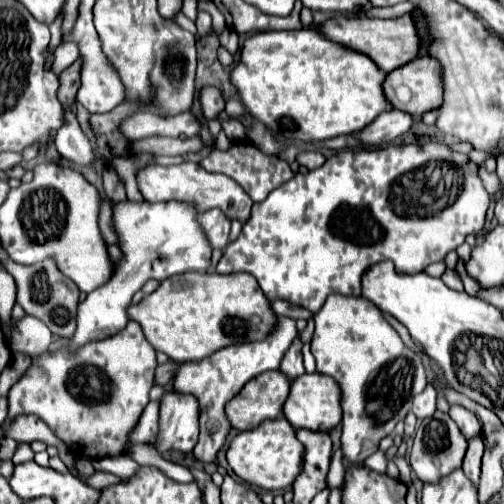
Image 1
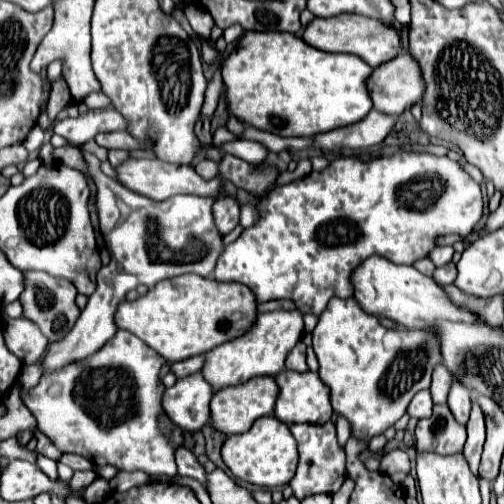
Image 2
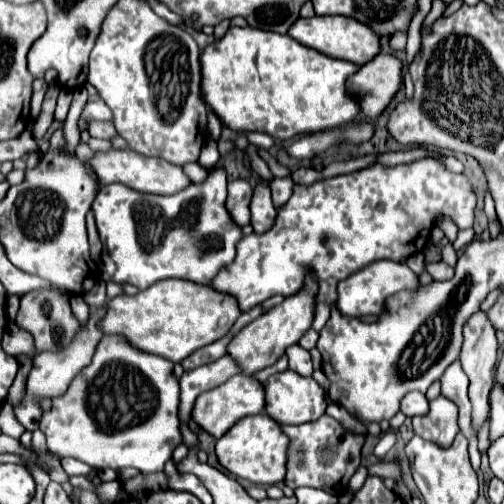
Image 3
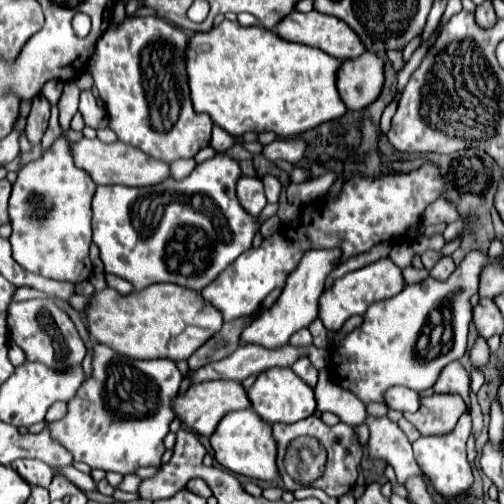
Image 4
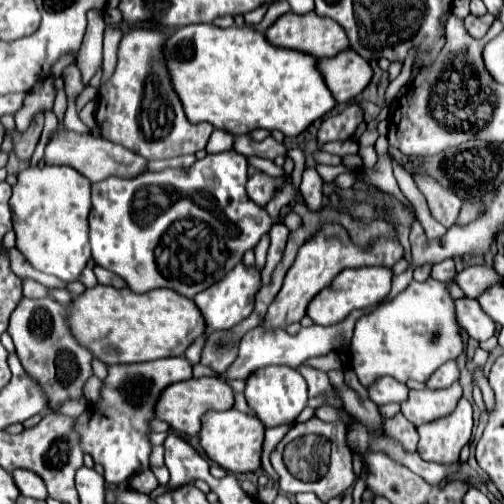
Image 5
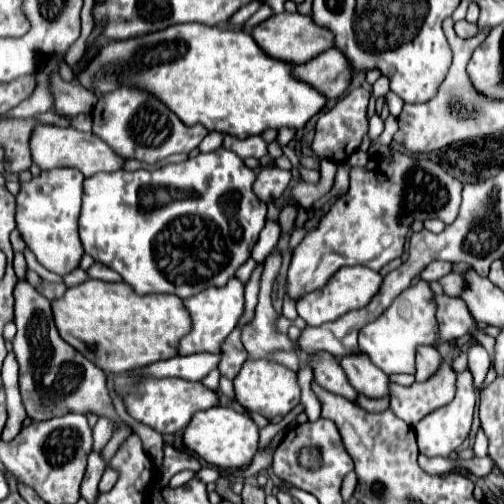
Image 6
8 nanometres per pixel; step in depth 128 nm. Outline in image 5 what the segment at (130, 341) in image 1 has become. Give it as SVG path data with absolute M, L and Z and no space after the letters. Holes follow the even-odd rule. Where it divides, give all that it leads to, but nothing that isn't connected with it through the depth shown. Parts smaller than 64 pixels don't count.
M186 356L154 360L148 364L112 364L108 366L108 378L102 386L102 400L94 410L84 412L76 420L76 430L82 436L82 448L104 466L106 484L120 484L138 470L148 468L152 444L148 442L150 420L154 418L154 406L158 394L180 380L192 378L192 366Z

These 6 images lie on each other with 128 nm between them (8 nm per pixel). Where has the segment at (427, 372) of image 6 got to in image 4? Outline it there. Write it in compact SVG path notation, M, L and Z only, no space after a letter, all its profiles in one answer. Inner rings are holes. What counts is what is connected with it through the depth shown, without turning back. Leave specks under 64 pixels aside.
M452 362L440 372L440 378L434 384L434 392L456 392L464 398L468 404L468 390L470 390L470 378L468 372L460 362Z

